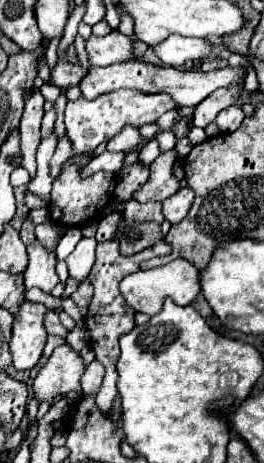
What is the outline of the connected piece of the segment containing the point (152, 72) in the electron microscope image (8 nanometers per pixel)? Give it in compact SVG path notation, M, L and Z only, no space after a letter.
M127 60L121 64L113 64L109 68L89 68L89 74L81 80L79 88L83 92L85 98L93 98L93 96L101 96L105 92L113 92L119 88L135 88L141 92L161 92L161 94L169 94L173 96L173 100L177 100L177 106L197 106L201 100L205 100L211 92L215 92L217 88L229 88L233 84L243 82L245 78L245 68L237 66L237 68L221 68L221 70L211 70L211 72L201 72L199 68L193 70L179 70L179 68L169 68L169 66L153 66L147 64L143 60Z

